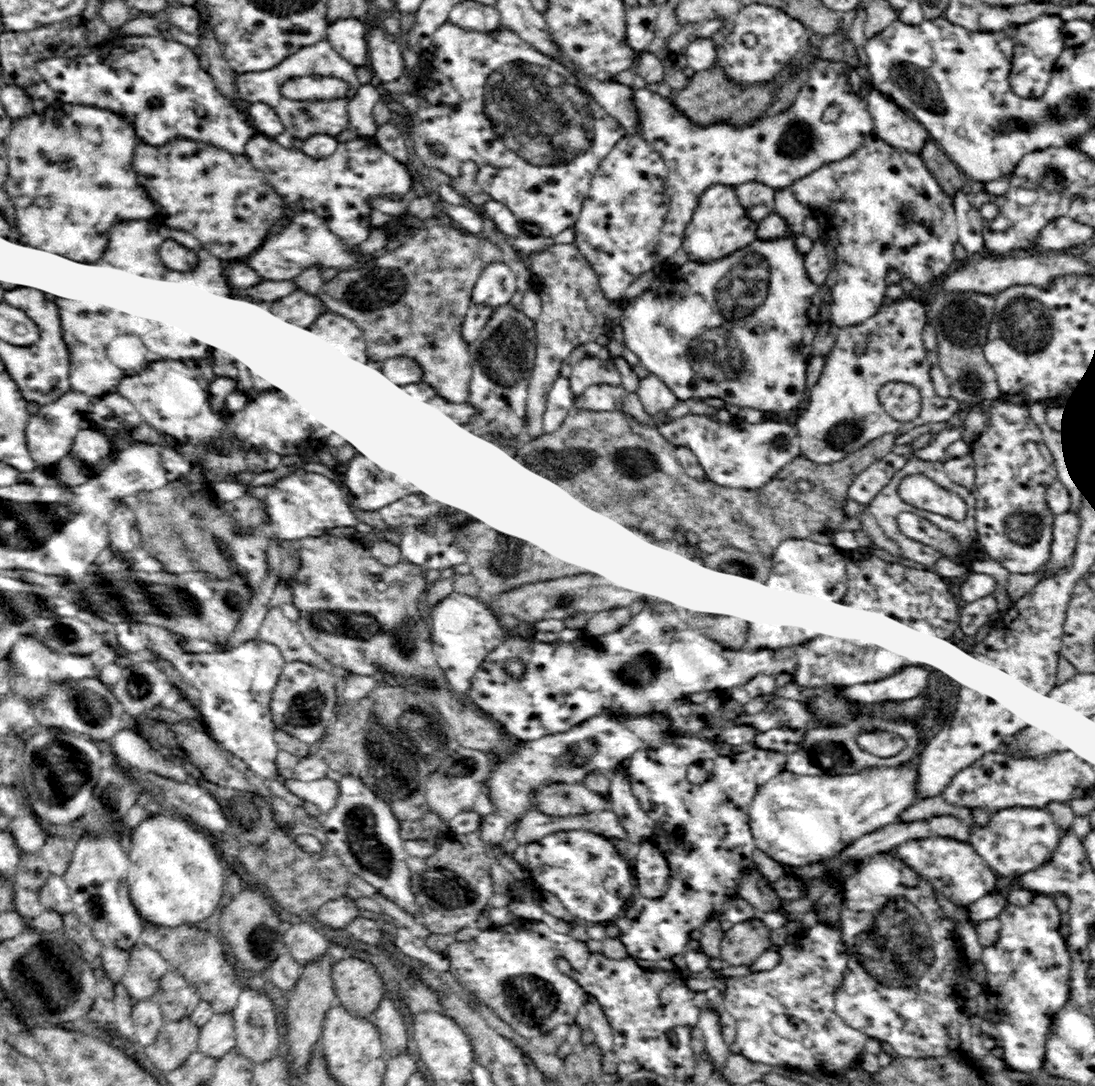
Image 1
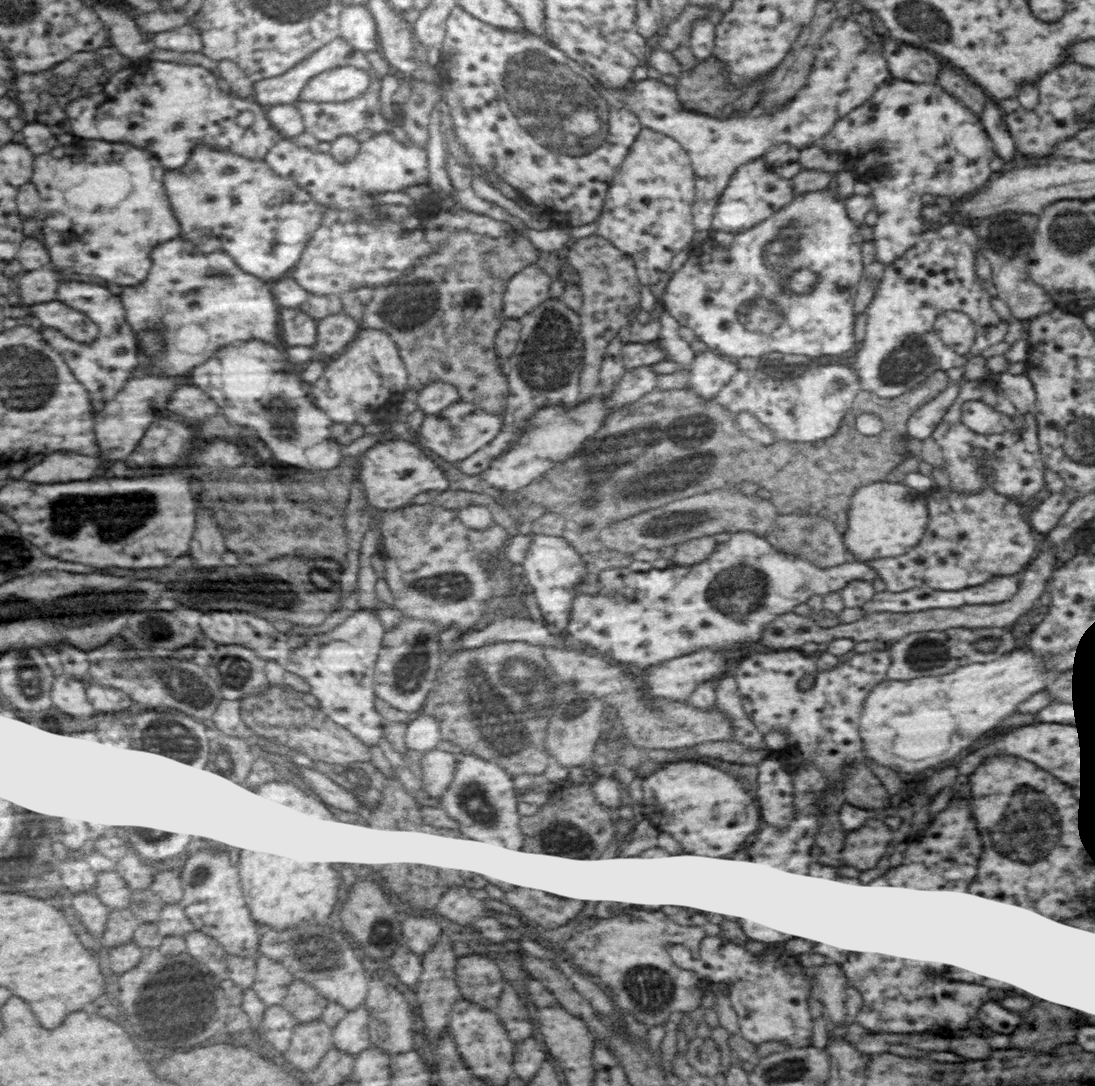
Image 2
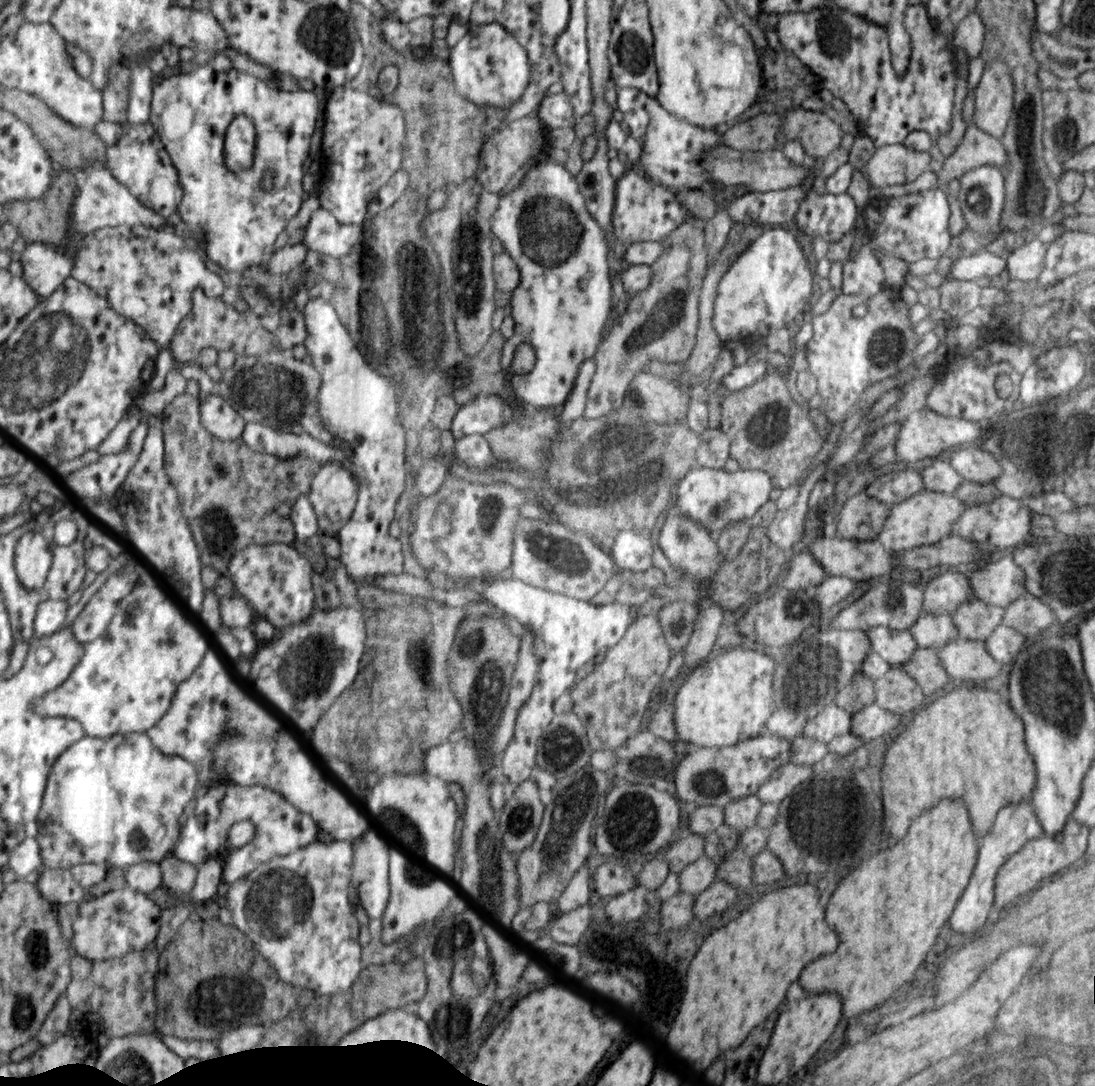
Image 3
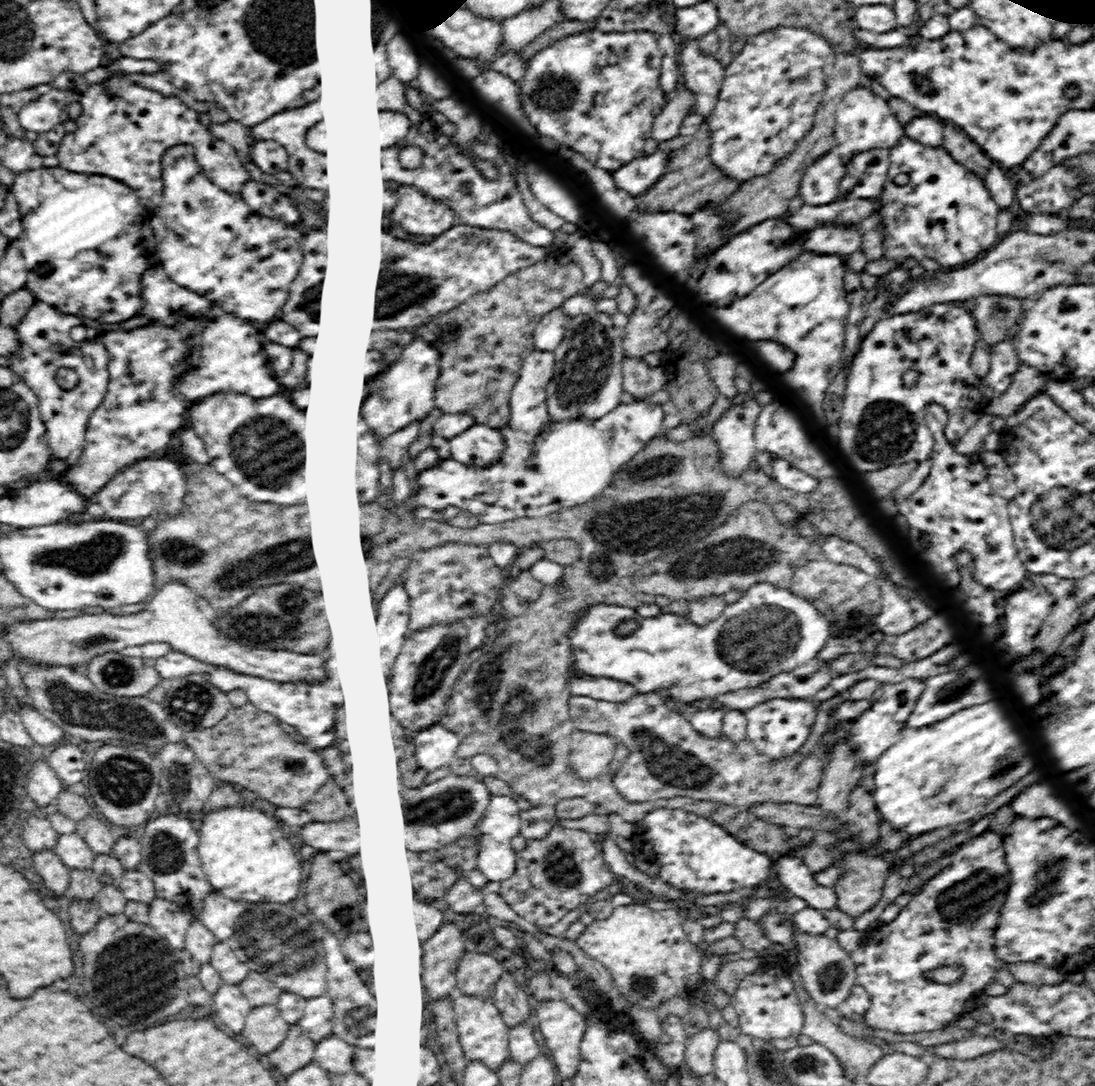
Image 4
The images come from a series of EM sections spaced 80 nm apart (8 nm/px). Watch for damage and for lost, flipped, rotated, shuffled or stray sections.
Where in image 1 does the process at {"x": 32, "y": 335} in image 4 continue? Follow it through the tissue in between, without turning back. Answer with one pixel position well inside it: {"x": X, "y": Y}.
{"x": 42, "y": 371}

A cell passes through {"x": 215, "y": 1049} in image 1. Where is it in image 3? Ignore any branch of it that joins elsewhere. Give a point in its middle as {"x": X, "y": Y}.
{"x": 896, "y": 645}

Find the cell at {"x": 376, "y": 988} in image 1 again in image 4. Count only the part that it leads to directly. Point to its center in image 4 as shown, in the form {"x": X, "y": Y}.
{"x": 477, "y": 975}

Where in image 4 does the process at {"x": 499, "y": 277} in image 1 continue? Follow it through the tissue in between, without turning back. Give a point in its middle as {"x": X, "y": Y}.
{"x": 550, "y": 332}

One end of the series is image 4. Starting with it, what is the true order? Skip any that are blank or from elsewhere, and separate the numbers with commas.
4, 3, 2, 1

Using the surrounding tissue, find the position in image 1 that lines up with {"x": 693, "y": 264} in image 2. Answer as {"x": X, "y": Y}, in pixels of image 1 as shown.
{"x": 656, "y": 290}

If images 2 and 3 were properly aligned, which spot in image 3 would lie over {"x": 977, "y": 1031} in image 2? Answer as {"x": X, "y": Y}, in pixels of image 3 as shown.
{"x": 954, "y": 21}

